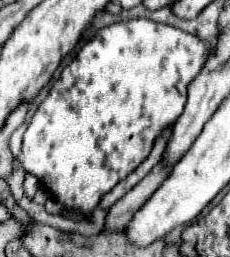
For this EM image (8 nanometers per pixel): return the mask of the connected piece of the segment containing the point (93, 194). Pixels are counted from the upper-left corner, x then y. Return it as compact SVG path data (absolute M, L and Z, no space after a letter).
M150 19L118 21L98 29L94 37L82 45L70 65L62 69L48 97L38 105L24 133L18 161L28 173L40 179L42 187L54 199L62 201L68 209L90 215L100 205L100 199L148 157L154 137L174 125L182 115L186 87L198 75L210 53L212 45L198 41L198 37Z

